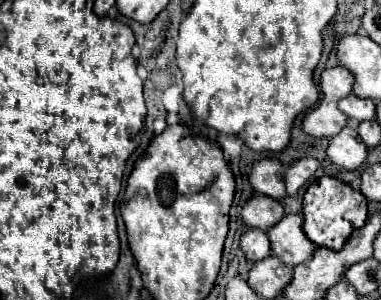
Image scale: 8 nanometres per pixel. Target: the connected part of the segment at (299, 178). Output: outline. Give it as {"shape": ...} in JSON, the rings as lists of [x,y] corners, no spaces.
{"shape":[[[305,157],[305,159],[299,159],[295,161],[289,171],[285,173],[285,187],[287,187],[287,195],[295,195],[303,183],[317,171],[319,167],[319,161],[313,159],[313,157]]]}

